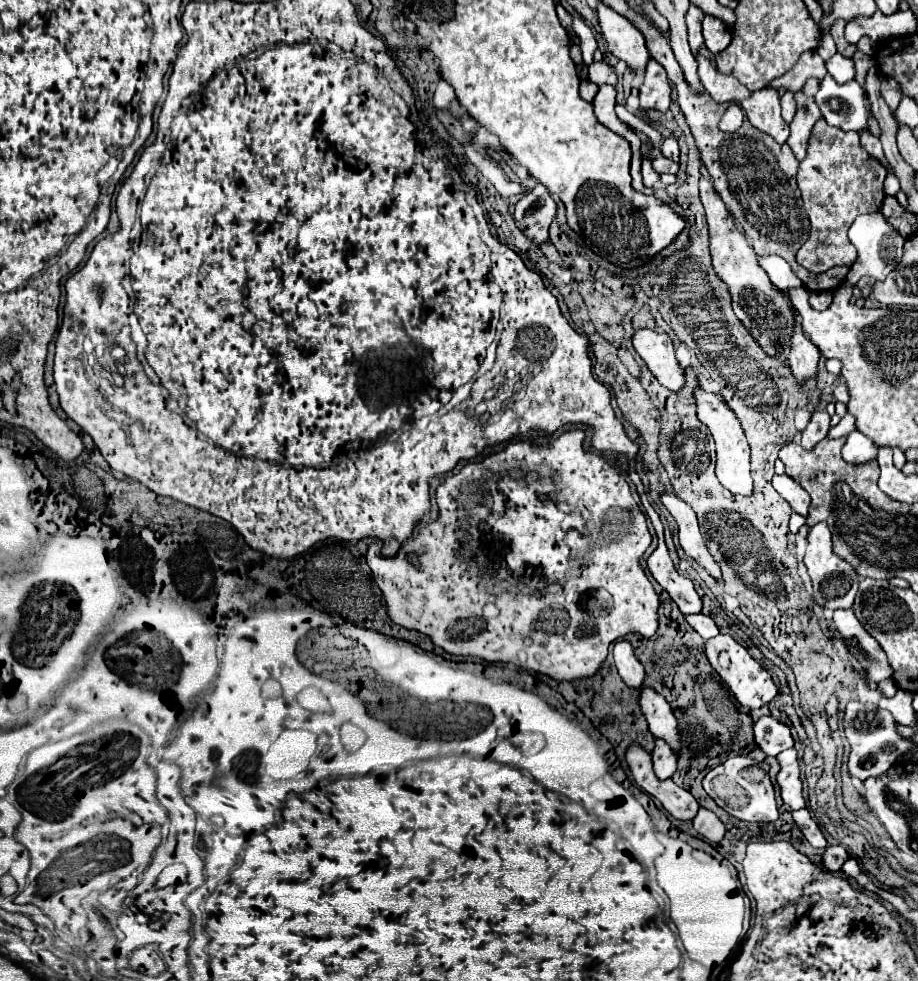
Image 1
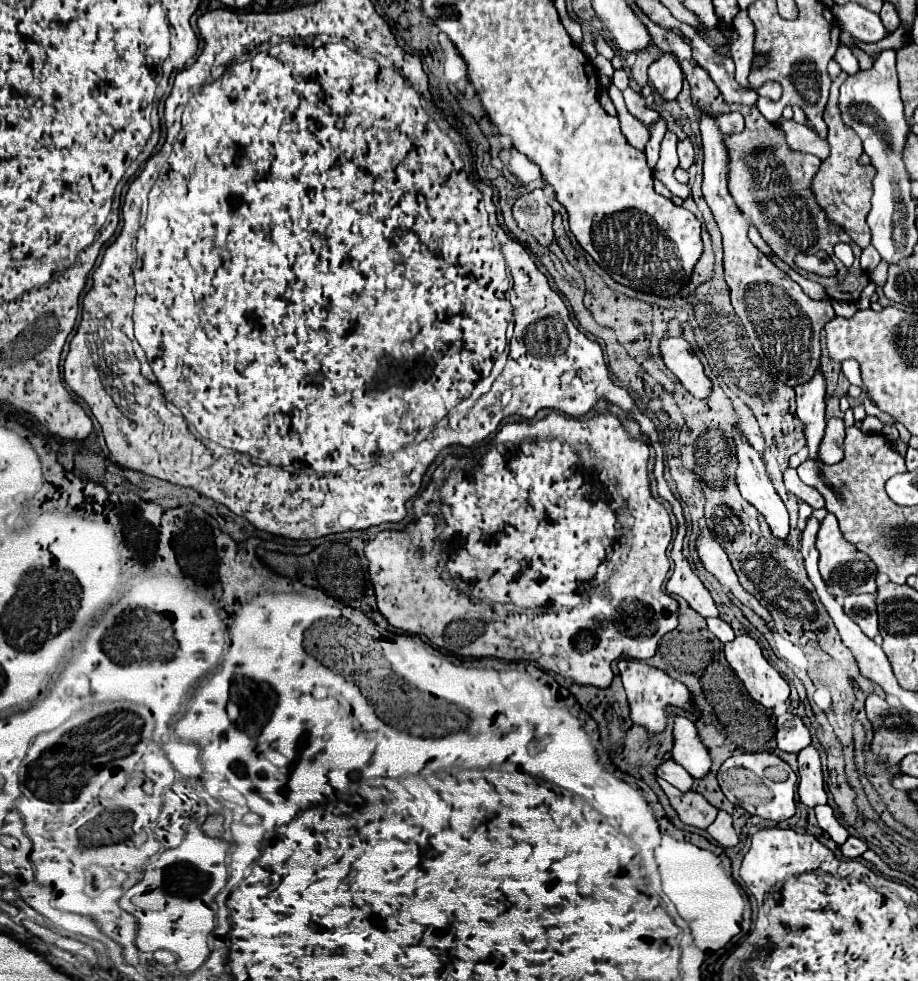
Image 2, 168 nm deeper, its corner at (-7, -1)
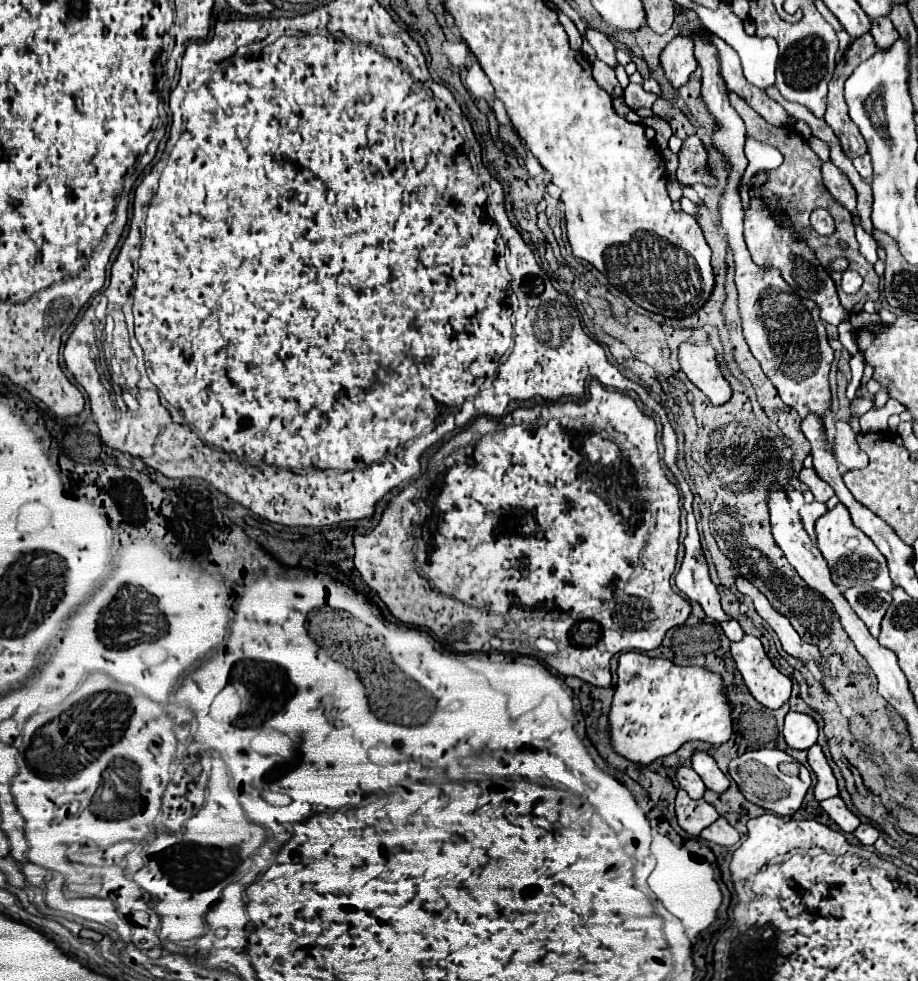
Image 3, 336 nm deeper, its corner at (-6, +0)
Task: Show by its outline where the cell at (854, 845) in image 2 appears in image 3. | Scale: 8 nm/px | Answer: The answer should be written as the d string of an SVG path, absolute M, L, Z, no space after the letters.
M862 822L862 824L854 830L854 836L856 836L864 846L872 846L872 844L878 840L880 830L878 830L874 824L870 824L870 822Z

